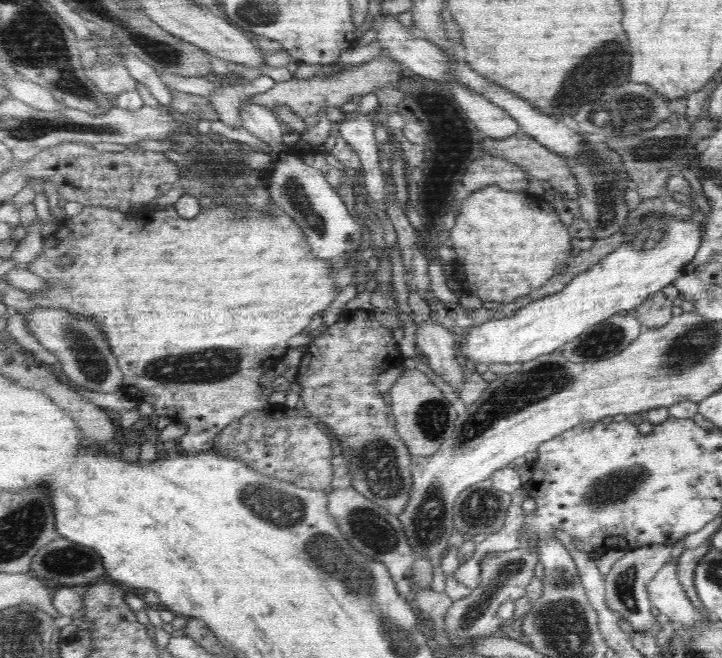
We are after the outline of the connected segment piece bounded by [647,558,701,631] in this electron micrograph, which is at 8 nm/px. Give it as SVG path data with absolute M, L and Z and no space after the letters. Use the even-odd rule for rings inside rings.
M671 558L648 584L649 600L654 608L674 624L675 629L692 629L701 619L677 577L677 558Z

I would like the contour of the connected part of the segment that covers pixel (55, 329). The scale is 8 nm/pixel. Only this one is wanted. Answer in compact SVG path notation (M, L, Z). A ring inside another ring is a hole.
M34 306L26 316L28 332L34 336L46 350L49 350L62 365L63 373L78 386L86 390L106 394L120 391L124 378L116 366L116 358L106 346L102 332L94 328L92 320L82 316L72 316L63 308Z

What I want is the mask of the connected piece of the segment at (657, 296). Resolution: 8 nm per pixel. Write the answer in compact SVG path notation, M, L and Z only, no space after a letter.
M660 290L635 308L635 316L645 329L660 328L670 322L675 309L672 301Z

